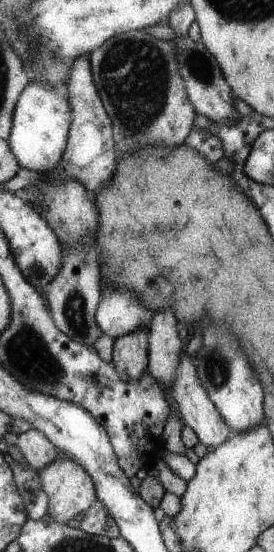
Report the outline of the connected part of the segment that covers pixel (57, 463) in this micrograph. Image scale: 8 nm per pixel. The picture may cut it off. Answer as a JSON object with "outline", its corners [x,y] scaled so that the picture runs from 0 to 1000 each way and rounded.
{"outline":[[[212,828],[190,841],[139,855],[157,889],[179,902],[172,935],[197,946],[241,949],[266,938],[292,938],[296,931],[350,909],[350,886],[332,862],[274,835]]]}

